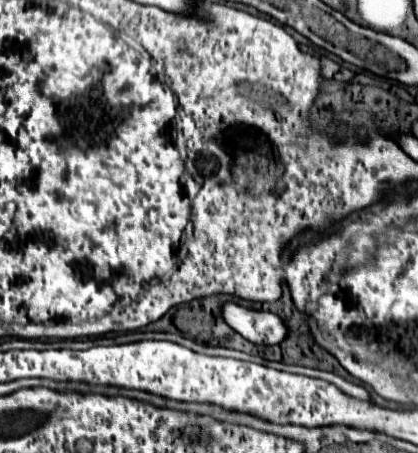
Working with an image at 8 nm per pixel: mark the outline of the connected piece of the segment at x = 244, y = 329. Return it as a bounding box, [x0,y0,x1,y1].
[223,303,289,345]

